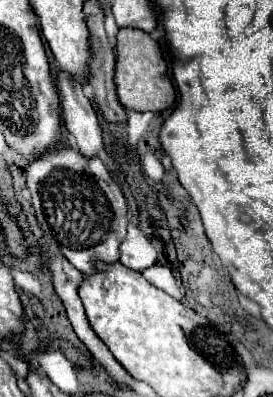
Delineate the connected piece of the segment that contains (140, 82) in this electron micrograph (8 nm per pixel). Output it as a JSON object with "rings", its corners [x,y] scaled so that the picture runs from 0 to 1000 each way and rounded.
{"rings":[[[443,71],[429,86],[429,166],[421,212],[443,262],[502,282],[590,282],[641,262],[641,222],[612,191],[612,156],[582,111],[524,76]]]}

